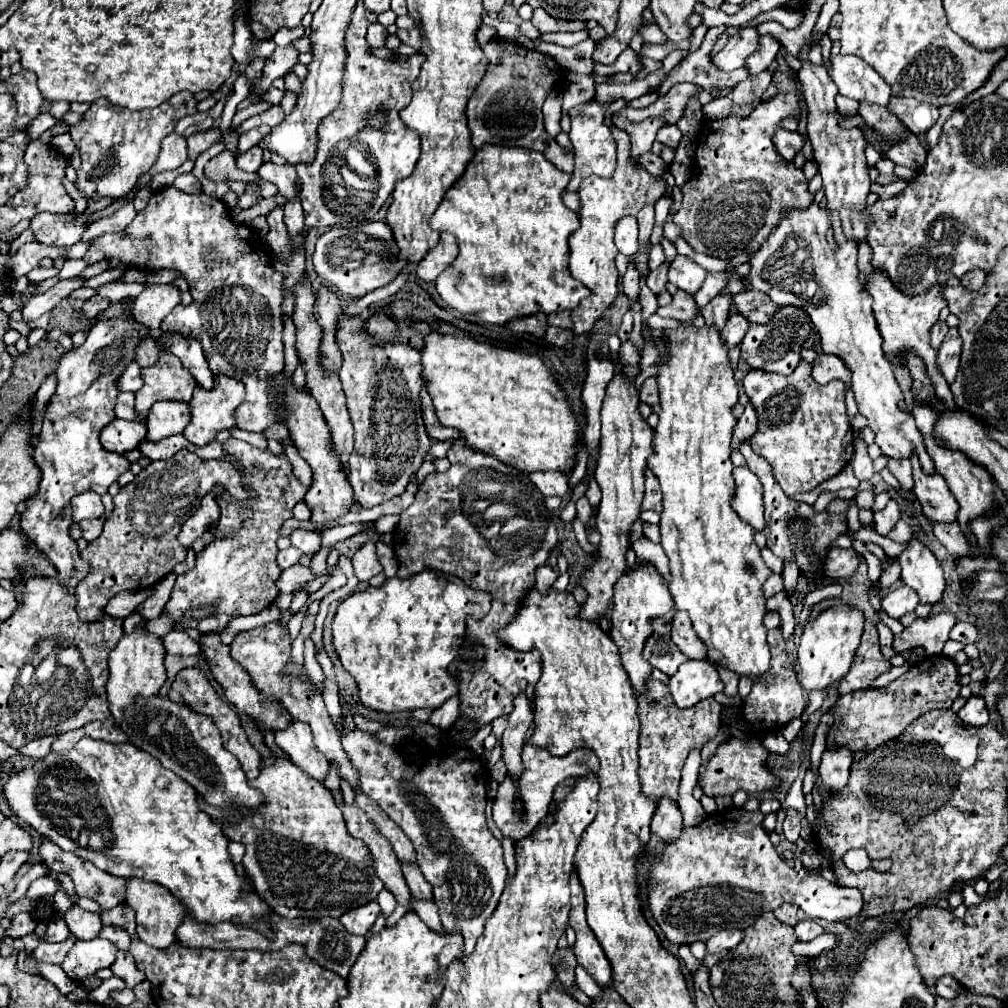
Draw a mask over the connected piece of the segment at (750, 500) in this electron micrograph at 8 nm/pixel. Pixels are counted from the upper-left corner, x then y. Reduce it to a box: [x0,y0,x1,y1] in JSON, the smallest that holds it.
[732,468,764,532]

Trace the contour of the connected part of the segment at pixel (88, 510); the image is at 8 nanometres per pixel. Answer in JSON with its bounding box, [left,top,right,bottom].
[74,492,104,522]

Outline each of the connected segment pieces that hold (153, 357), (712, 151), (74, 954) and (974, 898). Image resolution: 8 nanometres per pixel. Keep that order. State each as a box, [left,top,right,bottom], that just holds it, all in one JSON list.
[[134,338,158,366],[672,56,814,260],[62,938,118,980],[962,882,987,906]]

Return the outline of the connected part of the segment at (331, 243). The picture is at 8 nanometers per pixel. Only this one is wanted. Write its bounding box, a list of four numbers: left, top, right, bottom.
[314,222,406,298]

